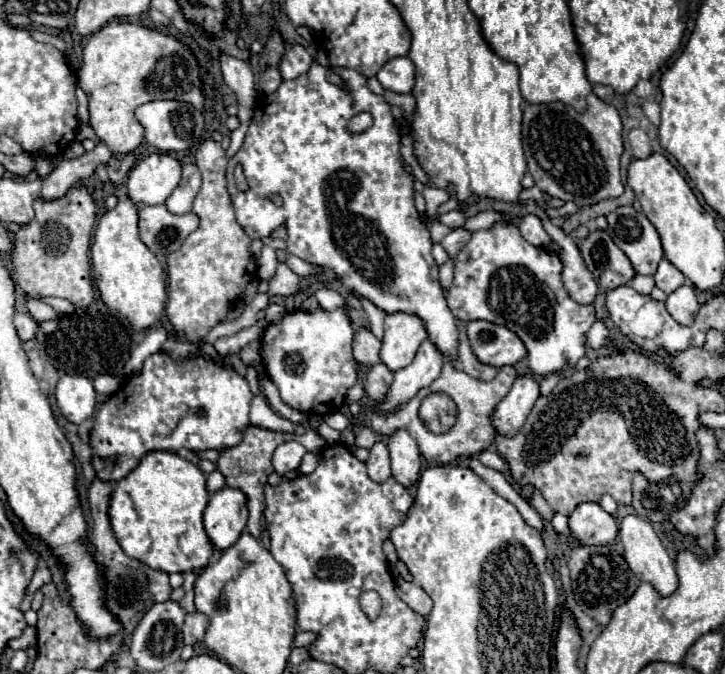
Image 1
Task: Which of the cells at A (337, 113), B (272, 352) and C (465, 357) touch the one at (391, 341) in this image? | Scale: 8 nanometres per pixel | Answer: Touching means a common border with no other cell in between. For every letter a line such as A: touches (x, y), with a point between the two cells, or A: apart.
A: touches (415, 315)
B: apart
C: apart

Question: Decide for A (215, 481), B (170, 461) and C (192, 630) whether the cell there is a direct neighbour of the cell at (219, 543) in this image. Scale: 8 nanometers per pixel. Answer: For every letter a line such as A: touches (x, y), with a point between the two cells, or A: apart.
A: touches (219, 489)
B: touches (205, 528)
C: apart

